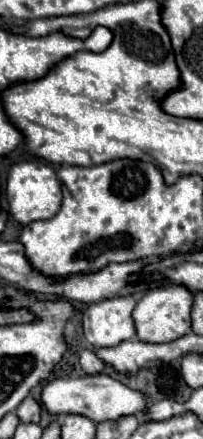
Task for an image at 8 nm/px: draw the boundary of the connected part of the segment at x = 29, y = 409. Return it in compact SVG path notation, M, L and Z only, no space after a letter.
M27 397L19 407L17 407L17 417L23 423L39 423L41 419L41 405L33 397Z

